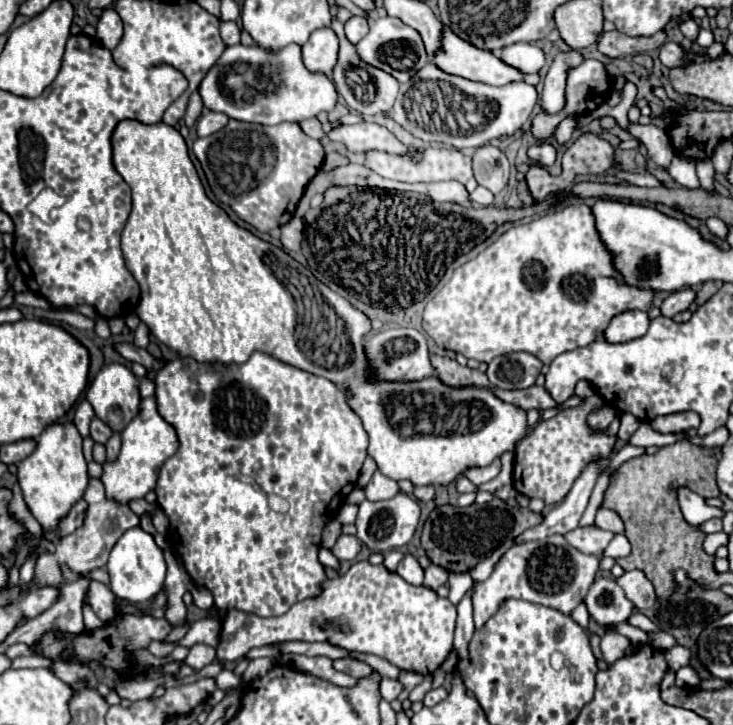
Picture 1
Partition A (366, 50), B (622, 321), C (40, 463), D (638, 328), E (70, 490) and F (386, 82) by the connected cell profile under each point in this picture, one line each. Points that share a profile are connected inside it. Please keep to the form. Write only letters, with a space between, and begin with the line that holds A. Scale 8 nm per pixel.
A
B D
C E
F

